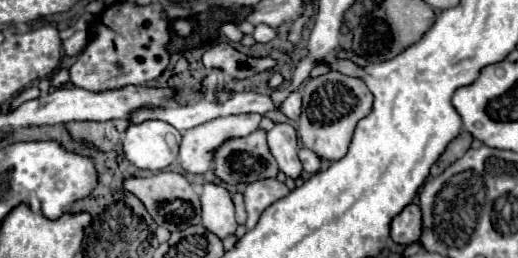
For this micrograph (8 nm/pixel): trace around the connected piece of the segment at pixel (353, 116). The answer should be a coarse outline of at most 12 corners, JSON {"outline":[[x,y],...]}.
{"outline":[[327,72],[301,84],[297,134],[341,160],[373,108],[363,80]]}

